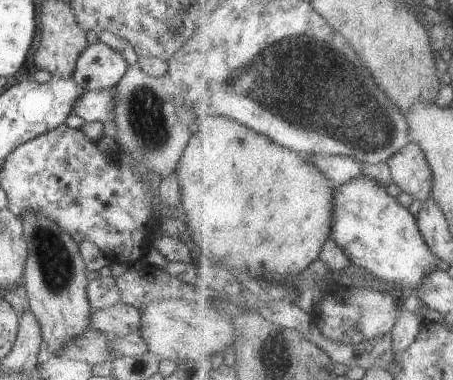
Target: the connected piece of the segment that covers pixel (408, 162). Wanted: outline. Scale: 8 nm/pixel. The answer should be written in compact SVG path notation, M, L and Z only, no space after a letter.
M416 141L393 155L388 165L393 181L414 199L425 202L434 197L435 171L425 149Z

